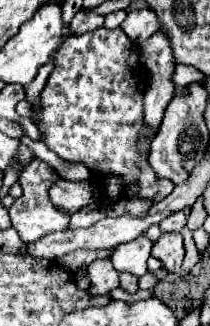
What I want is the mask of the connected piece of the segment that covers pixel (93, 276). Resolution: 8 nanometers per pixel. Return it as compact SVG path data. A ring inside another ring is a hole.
M94 260L88 266L88 276L90 276L90 294L100 294L108 296L112 288L118 288L118 272L114 270L110 260Z

